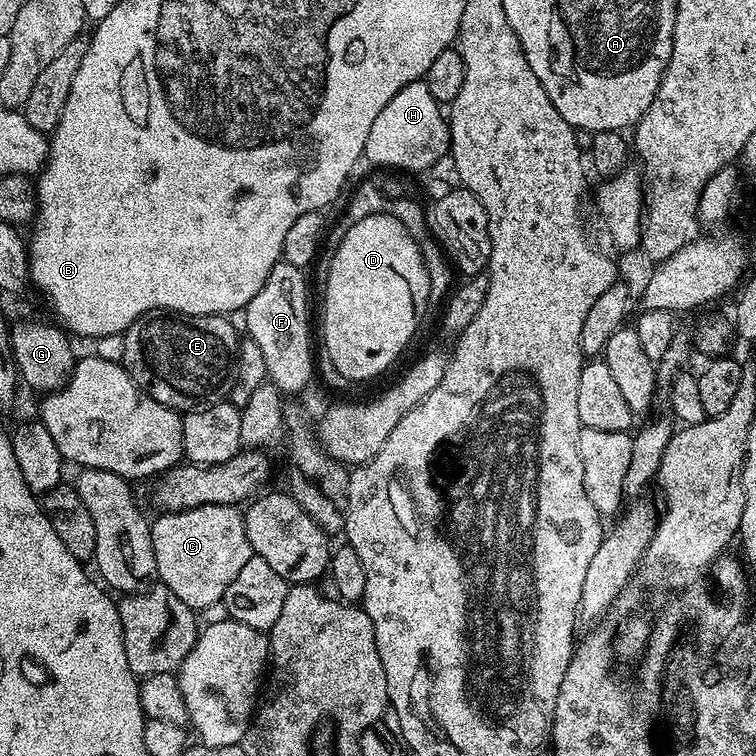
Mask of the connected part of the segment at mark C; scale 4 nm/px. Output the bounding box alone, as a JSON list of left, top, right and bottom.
[151,504,253,610]

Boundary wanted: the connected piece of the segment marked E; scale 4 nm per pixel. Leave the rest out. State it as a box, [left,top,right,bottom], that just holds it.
[123,311,238,414]

